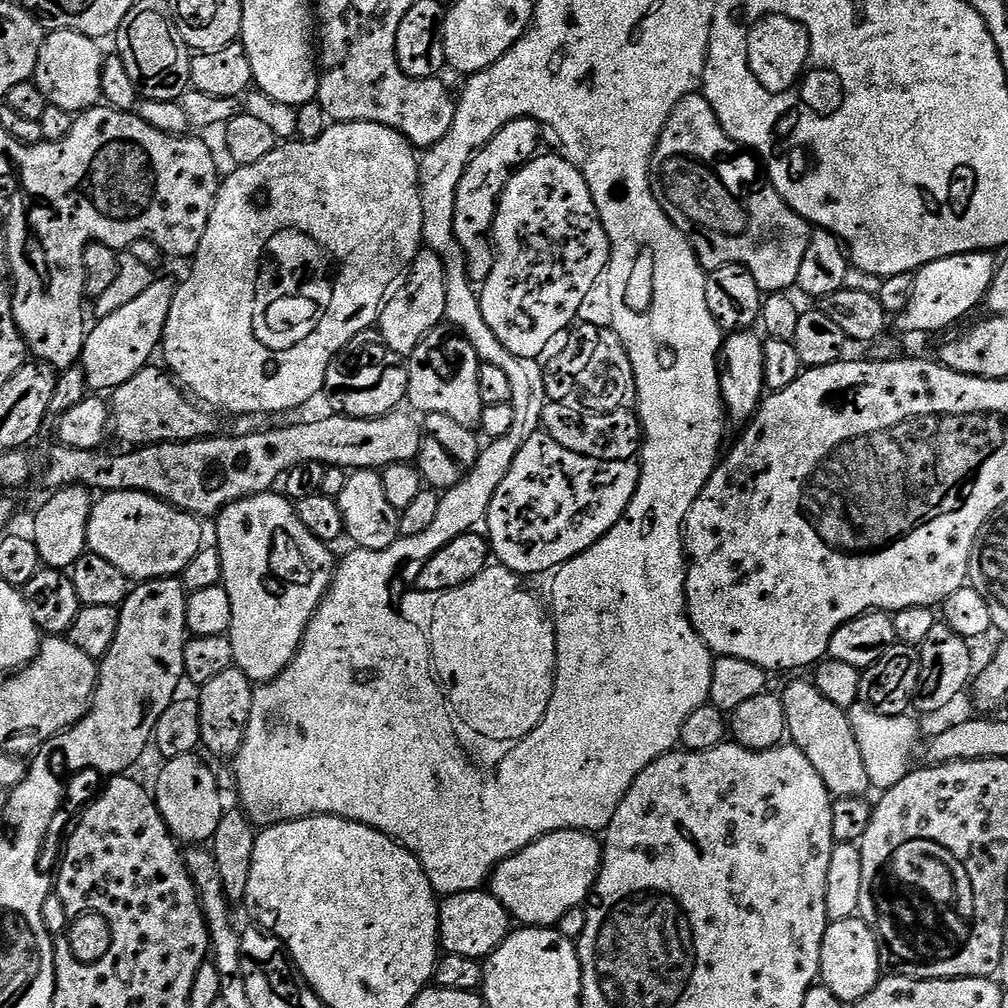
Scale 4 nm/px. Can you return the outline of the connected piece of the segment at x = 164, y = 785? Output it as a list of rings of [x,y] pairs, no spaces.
[[[196,754],[182,757],[174,757],[163,761],[164,769],[156,776],[156,788],[154,787],[154,799],[162,818],[166,822],[169,832],[177,841],[185,840],[188,846],[200,846],[211,841],[212,835],[218,830],[218,822],[222,822],[226,805],[220,797],[220,784],[216,776],[199,760]]]

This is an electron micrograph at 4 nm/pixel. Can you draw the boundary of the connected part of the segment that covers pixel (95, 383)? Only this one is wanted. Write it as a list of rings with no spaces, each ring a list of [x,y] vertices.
[[[153,279],[152,285],[140,295],[134,298],[134,302],[122,306],[122,310],[114,310],[114,314],[109,316],[101,316],[95,322],[96,325],[87,329],[84,338],[84,352],[80,356],[80,364],[84,370],[84,381],[88,384],[89,389],[96,394],[111,393],[113,388],[122,386],[122,382],[130,382],[130,378],[134,378],[136,372],[141,372],[149,367],[152,355],[157,355],[158,349],[161,347],[164,338],[164,327],[166,326],[166,318],[170,306],[174,302],[174,294],[177,285],[171,284],[168,280]]]

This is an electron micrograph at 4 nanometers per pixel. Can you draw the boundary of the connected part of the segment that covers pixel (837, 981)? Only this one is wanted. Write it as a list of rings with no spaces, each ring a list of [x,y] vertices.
[[[859,918],[831,921],[822,938],[820,980],[823,987],[830,989],[845,1005],[852,1006],[866,998],[881,977],[880,942],[867,922]]]

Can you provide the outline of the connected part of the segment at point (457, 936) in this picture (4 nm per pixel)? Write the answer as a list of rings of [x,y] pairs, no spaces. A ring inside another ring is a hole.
[[[488,890],[443,897],[440,905],[440,946],[444,952],[483,961],[513,931],[514,921],[497,896]]]

